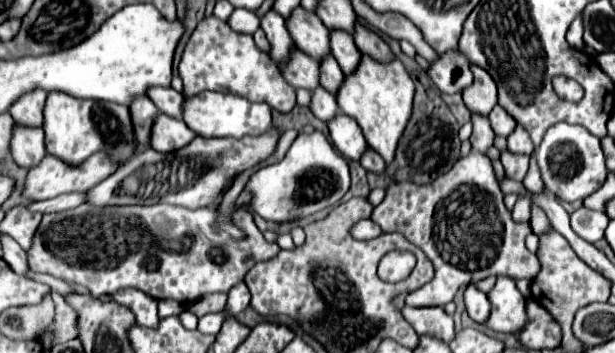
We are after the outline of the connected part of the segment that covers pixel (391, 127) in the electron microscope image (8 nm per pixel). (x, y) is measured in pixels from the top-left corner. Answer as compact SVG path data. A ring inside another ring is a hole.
M362 54L358 70L346 76L342 90L336 94L338 110L358 122L368 146L372 146L386 162L392 162L398 138L410 120L412 98L414 82L398 58L394 58L394 62L374 62L374 58L366 58L366 54Z

